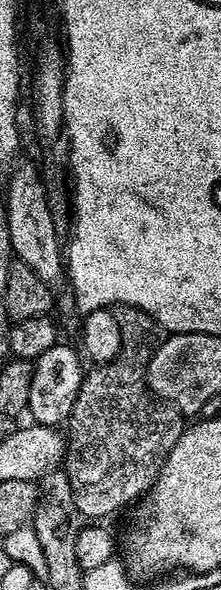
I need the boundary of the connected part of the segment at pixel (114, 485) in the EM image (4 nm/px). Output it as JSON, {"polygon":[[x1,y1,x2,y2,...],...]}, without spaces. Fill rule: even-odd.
{"polygon":[[125,303,115,304,111,313,114,321,118,321,122,354,111,363,93,366,85,374,74,401,72,416,66,424,66,446,62,460,62,470,68,477,73,505,77,514,88,521,100,521,103,515,118,510,122,503,128,503,140,494,143,496,155,482,164,459,186,430,185,416,151,394,144,382,144,369,162,338,160,324,142,309]]}

